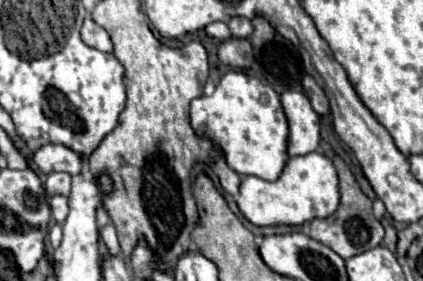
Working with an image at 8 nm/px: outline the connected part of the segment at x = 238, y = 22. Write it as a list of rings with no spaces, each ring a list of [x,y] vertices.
[[[233,17],[229,21],[229,29],[231,29],[231,35],[239,37],[239,39],[249,39],[253,33],[253,25],[245,17]]]

